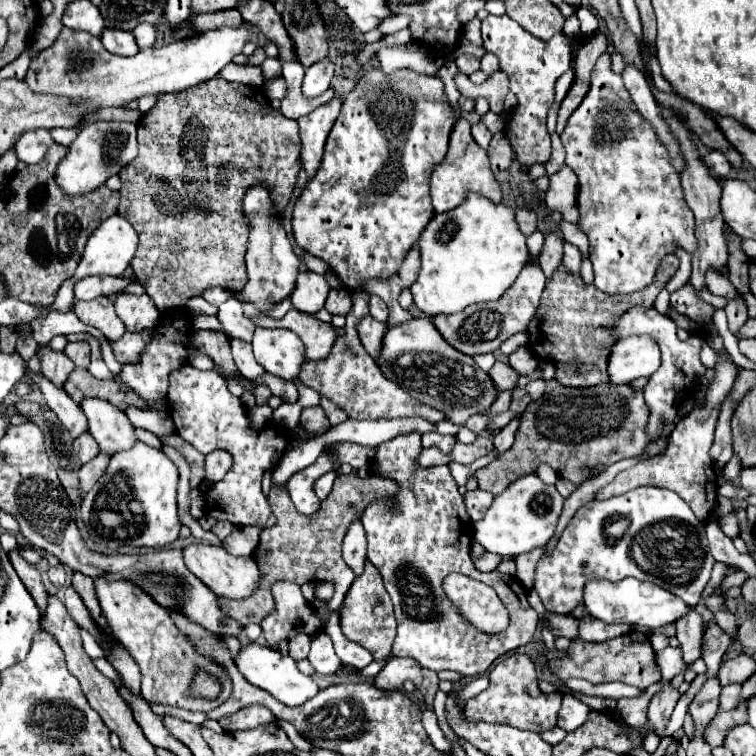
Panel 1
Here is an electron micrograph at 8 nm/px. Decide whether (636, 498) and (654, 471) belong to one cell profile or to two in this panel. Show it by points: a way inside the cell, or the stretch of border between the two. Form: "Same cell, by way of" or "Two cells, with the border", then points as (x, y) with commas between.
Two cells, with the border (594, 499), (605, 500), (617, 495), (624, 495), (627, 491), (637, 487), (651, 486), (674, 491), (691, 507), (693, 512)

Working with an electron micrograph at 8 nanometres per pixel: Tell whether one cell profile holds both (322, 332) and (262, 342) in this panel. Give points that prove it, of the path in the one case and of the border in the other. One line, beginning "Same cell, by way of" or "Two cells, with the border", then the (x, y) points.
Two cells, with the border (257, 328), (281, 328), (293, 331), (303, 342), (306, 360)

